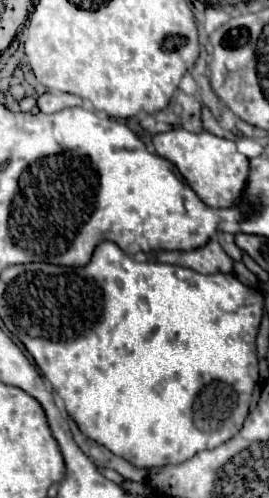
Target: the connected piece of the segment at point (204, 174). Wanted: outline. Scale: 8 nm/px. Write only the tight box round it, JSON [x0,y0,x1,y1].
[153,129,249,209]

